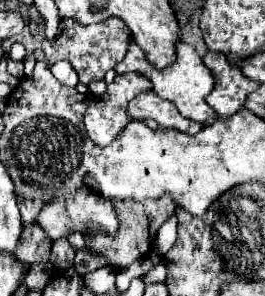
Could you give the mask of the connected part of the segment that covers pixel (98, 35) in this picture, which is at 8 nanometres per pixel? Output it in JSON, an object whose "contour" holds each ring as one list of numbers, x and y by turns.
{"contour":[[117,16,107,18,105,22,99,24,91,24,91,26,81,26,75,20,63,20,63,24,59,26,59,32,53,40,43,40,43,52,47,62,57,62,57,60,67,60,71,62,71,66,77,70,79,80,83,84,89,84,93,80,103,80,105,72,111,70,113,66,117,66,129,48,129,40,131,40,131,32,125,26,125,22]]}

